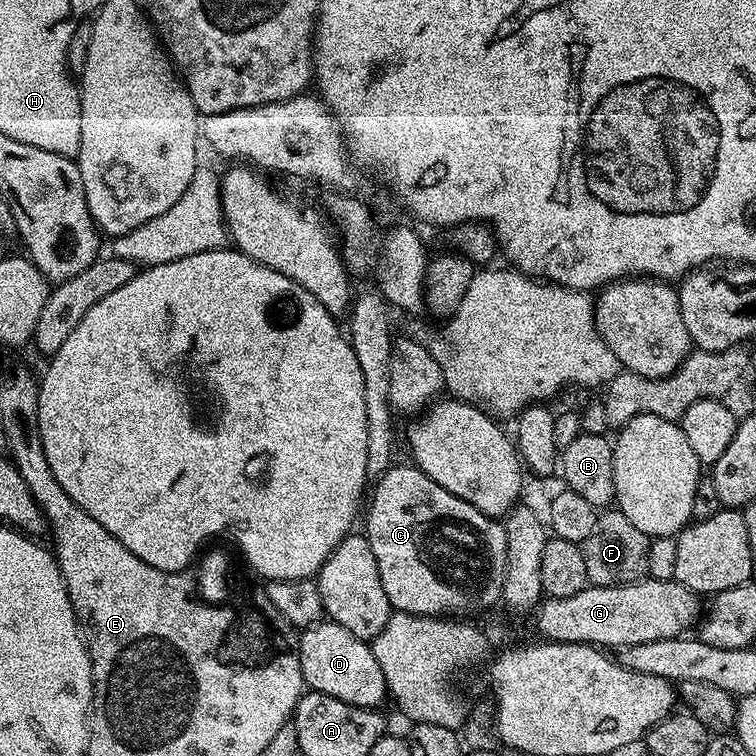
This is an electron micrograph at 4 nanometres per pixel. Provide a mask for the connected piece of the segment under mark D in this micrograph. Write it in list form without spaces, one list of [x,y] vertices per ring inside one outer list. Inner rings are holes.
[[[321,622],[299,633],[298,655],[304,683],[311,691],[338,698],[355,708],[381,707],[380,703],[389,695],[386,678],[379,668],[378,659],[365,641],[354,638],[350,630],[331,622]]]

